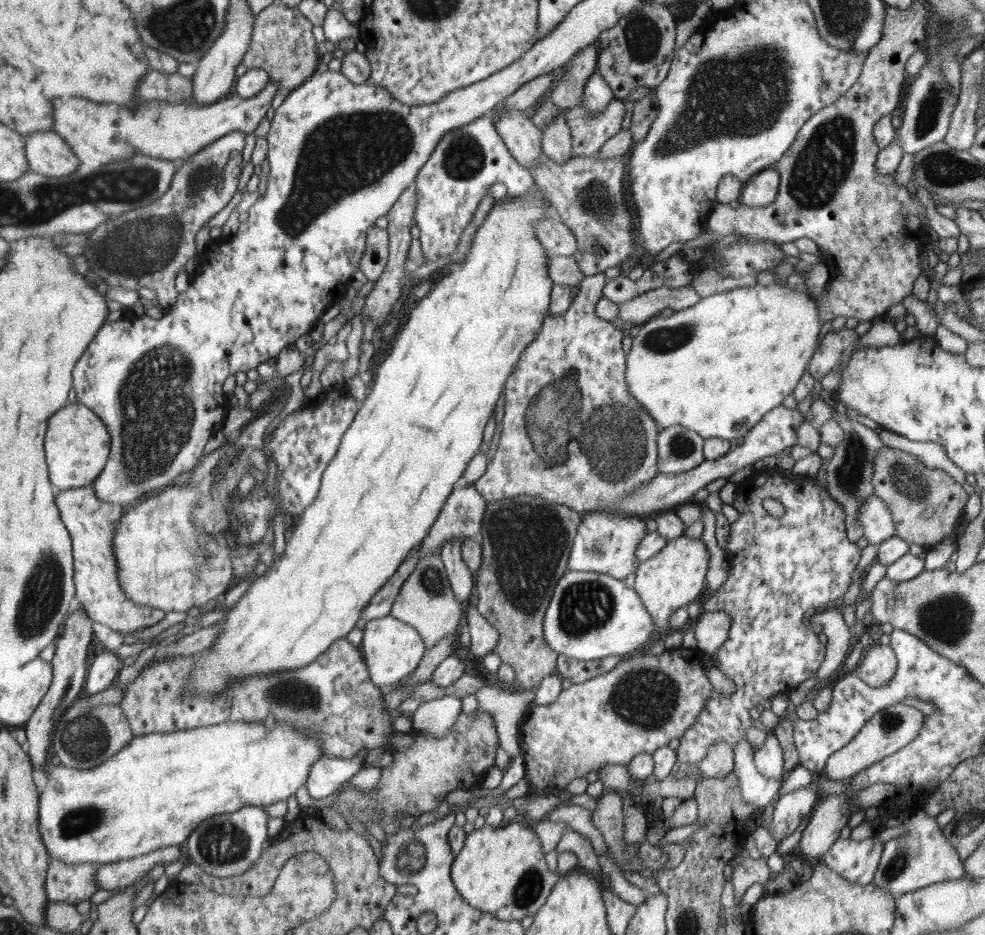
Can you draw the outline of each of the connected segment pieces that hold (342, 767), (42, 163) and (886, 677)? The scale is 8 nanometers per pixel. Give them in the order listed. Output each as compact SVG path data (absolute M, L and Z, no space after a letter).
M360 750L357 756L350 760L323 755L311 766L310 776L305 784L311 798L325 798L338 790L344 782L361 770L366 756L367 750Z
M56 130L36 131L27 136L28 164L32 172L47 177L71 175L78 170L78 158Z
M877 644L866 647L855 674L867 684L870 691L873 691L874 688L884 688L895 675L896 669L897 660L892 647Z

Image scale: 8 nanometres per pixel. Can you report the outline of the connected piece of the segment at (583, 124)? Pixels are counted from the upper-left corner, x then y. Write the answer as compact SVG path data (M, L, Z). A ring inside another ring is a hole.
M612 100L602 113L590 113L582 106L576 106L564 112L572 135L572 156L594 156L602 145L622 130L624 122L624 102Z

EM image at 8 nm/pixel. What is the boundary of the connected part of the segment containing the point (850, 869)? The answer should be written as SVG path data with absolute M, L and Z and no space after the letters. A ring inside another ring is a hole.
M878 831L871 837L864 838L859 842L839 841L834 843L821 858L821 862L831 868L834 872L843 876L848 882L859 885L867 885L872 882L875 872L877 871L884 845L878 837Z

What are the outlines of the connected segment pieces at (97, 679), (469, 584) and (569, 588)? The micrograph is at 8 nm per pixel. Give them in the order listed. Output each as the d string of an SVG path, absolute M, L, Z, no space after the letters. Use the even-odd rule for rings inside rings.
M109 650L98 654L92 660L88 677L85 680L87 692L91 695L97 695L113 684L119 676L122 667L121 661L115 652Z
M461 540L445 541L444 548L440 554L445 564L446 575L450 581L451 590L455 599L463 604L467 603L468 596L472 592L475 574L466 566L461 555Z
M569 569L566 570L565 574L562 576L562 578L560 578L559 583L555 587L554 593L551 596L543 618L543 637L545 638L546 644L559 655L569 656L574 661L593 661L606 658L607 656L624 656L624 654L636 655L637 653L642 652L644 644L650 640L650 636L652 636L654 632L655 626L653 623L653 618L646 610L646 607L643 605L641 598L638 597L638 594L635 592L635 590L627 588L622 580L617 580L609 575L604 575L603 573L598 572L580 572Z

